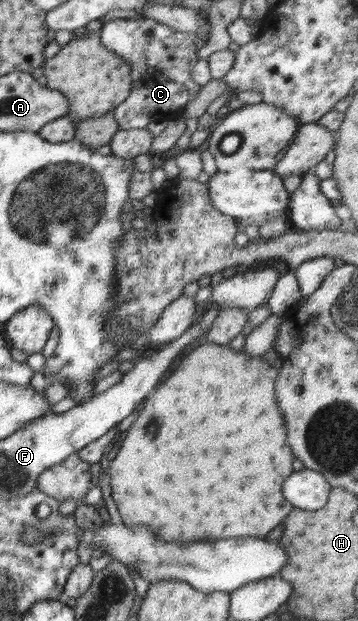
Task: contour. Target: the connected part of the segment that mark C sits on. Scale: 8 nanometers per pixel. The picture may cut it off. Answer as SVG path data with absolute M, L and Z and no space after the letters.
M118 18L103 23L99 32L100 43L108 51L113 51L130 64L132 91L112 111L118 122L119 130L145 129L150 123L160 123L160 121L169 120L182 112L188 101L192 101L197 97L202 86L194 83L190 75L198 61L196 52L207 43L208 33L197 33L197 35L182 33L159 21L148 18Z

